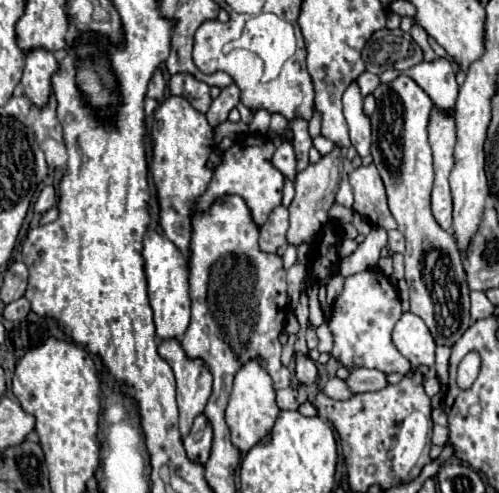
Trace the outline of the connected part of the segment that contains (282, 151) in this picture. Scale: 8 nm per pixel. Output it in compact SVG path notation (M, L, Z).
M284 140L276 148L276 154L274 154L272 162L290 182L294 182L294 178L296 178L296 154L294 154L294 148L288 140Z

